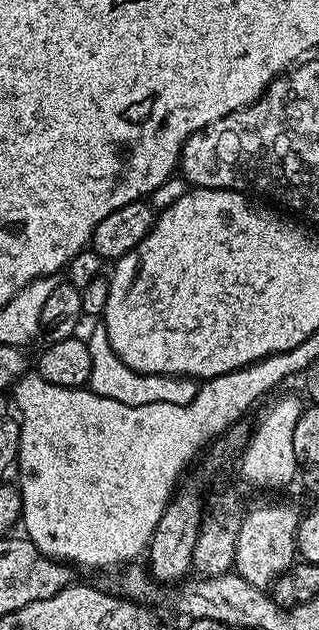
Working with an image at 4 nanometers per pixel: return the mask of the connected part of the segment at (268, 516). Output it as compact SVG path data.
M265 503L254 511L246 510L235 541L233 566L236 574L255 587L272 588L292 568L298 558L297 524L299 514L289 503Z

